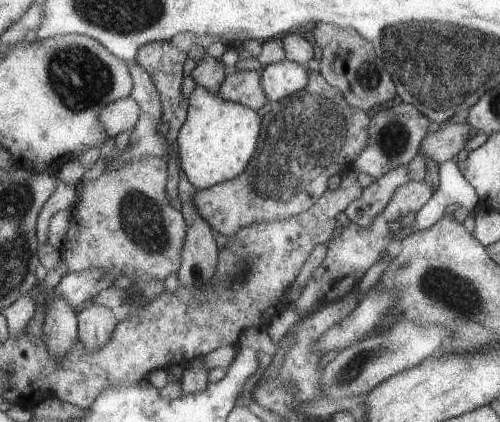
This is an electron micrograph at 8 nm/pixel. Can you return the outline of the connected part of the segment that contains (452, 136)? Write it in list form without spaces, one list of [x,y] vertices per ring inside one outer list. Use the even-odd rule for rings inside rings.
[[[440,125],[427,133],[426,138],[422,140],[422,147],[418,148],[418,154],[424,163],[426,160],[433,160],[438,165],[456,156],[457,152],[463,149],[467,138],[461,125]]]

